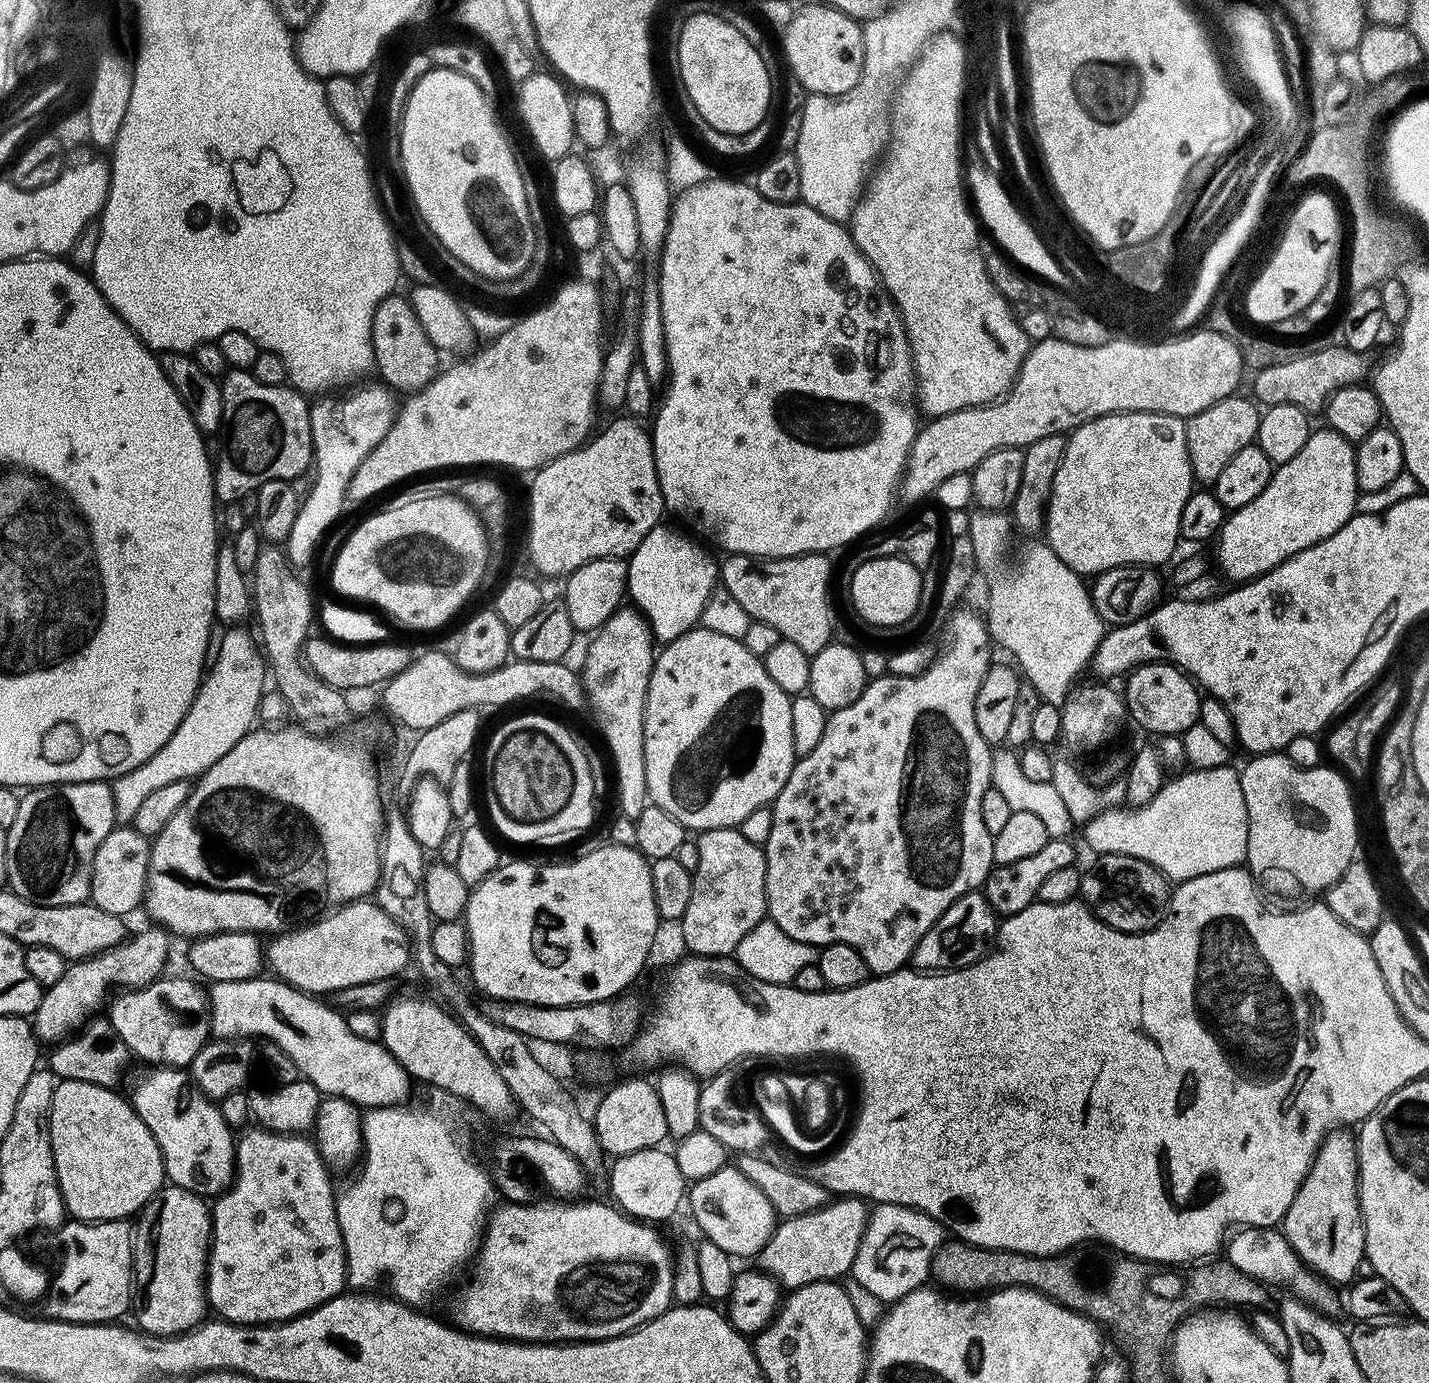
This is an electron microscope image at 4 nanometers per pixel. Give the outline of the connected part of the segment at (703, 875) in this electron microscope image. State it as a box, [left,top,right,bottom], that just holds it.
[678,827,768,956]

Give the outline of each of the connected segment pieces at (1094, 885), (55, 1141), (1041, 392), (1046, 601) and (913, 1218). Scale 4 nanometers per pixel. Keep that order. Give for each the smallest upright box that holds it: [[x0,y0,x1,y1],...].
[[1079,852,1170,932],[48,1080,165,1222],[902,330,1246,500],[968,509,1106,705],[851,1204,945,1302]]

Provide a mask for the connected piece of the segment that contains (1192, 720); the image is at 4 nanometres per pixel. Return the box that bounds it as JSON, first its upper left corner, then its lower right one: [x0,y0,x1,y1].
[1123,662,1201,738]

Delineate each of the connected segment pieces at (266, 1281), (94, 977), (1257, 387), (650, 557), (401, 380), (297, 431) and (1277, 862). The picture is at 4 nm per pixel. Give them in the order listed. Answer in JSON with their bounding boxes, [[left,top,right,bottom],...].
[[206,1126,348,1324],[30,927,174,1042],[1251,346,1365,414],[628,526,718,642],[372,295,441,394],[212,368,314,504],[1239,754,1357,898]]

